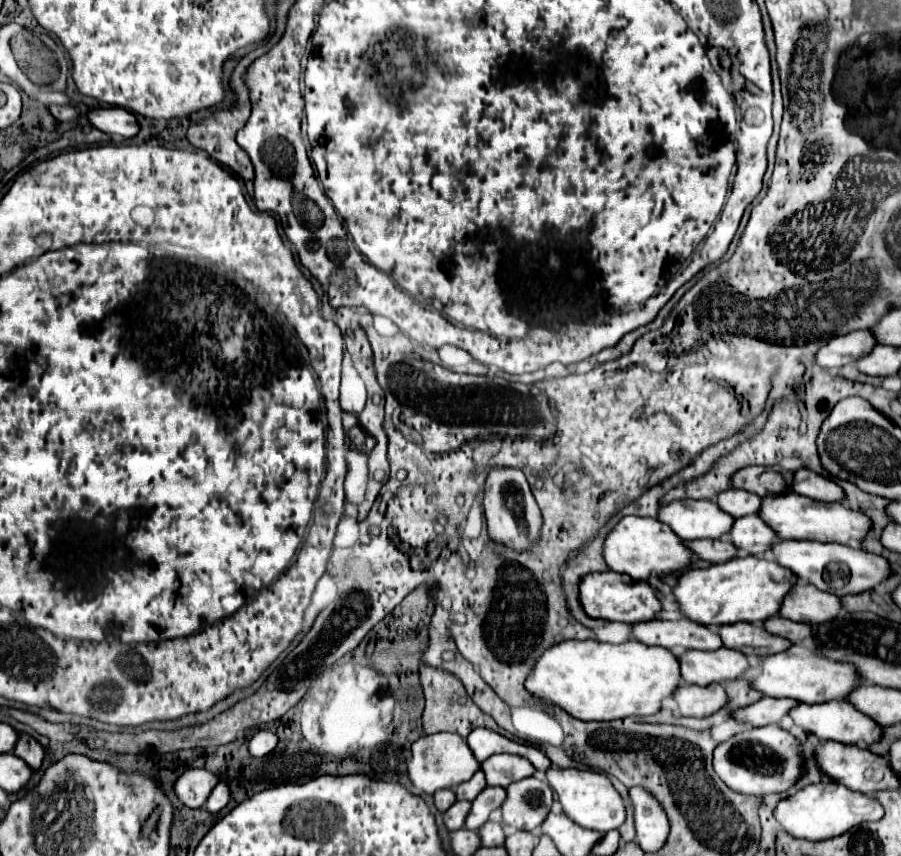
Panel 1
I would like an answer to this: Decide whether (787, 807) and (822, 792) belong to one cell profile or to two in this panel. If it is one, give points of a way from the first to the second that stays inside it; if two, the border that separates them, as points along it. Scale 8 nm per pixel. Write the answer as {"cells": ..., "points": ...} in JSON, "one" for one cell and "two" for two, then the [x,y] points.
{"cells":"one","points":[[804,801]]}

